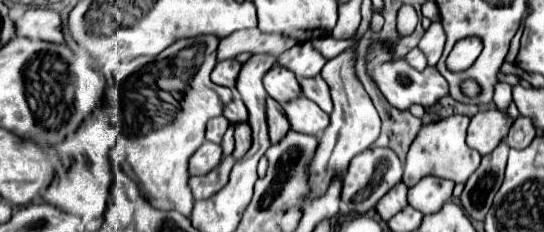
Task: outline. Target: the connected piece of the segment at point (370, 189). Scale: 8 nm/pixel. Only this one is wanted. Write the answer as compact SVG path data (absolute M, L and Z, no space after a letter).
M369 148L351 160L343 176L341 200L349 206L351 212L367 214L369 210L375 210L379 200L401 180L403 180L403 164L397 158L397 154L391 148Z

